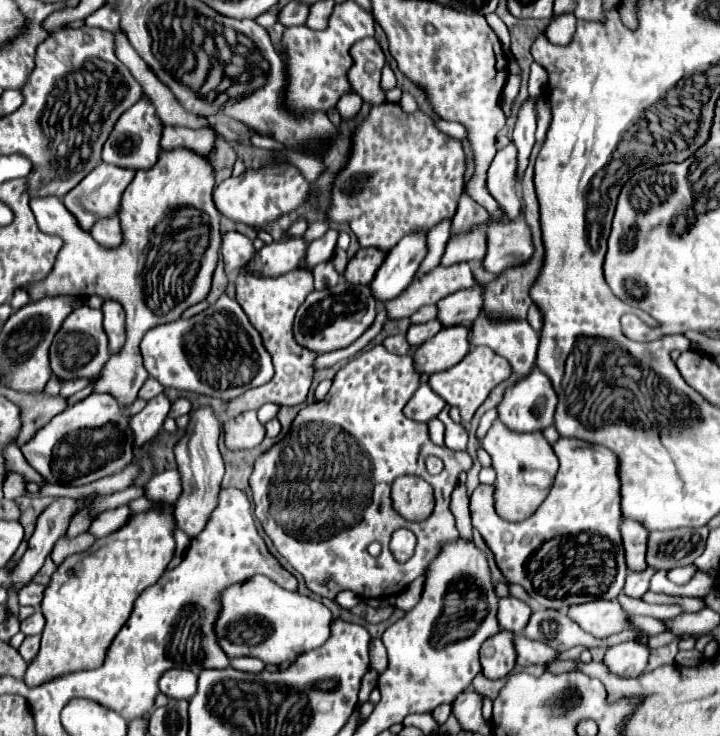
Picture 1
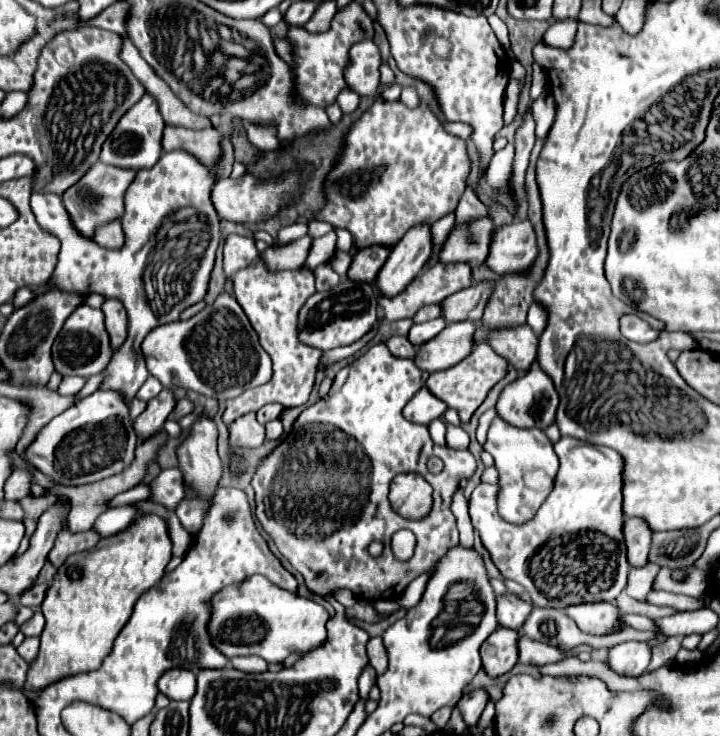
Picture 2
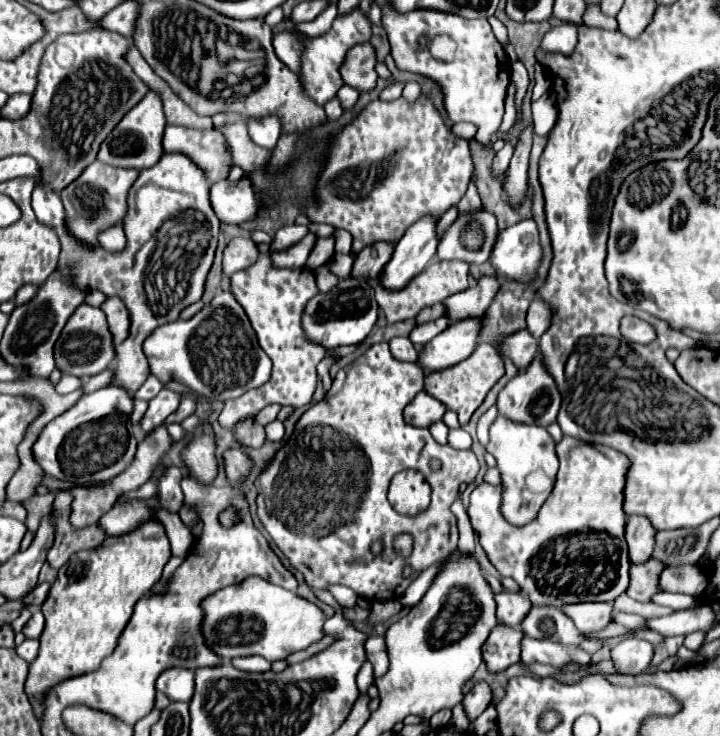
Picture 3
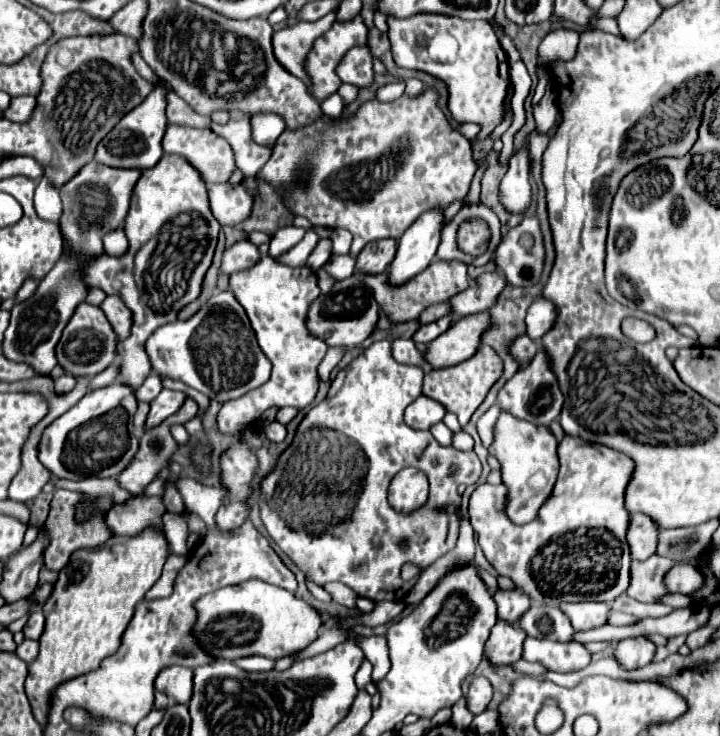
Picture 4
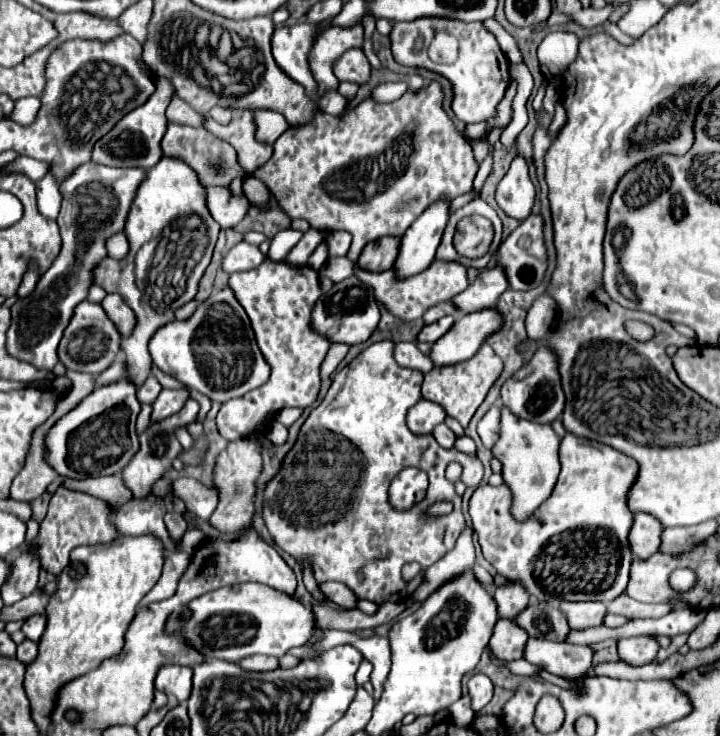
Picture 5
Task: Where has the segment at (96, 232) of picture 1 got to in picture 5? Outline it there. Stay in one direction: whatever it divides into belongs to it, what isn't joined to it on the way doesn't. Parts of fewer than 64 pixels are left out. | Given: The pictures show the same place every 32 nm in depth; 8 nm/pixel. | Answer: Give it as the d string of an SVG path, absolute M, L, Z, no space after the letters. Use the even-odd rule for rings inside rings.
M122 232L110 236L106 242L106 248L108 248L108 256L114 260L126 258L126 236Z

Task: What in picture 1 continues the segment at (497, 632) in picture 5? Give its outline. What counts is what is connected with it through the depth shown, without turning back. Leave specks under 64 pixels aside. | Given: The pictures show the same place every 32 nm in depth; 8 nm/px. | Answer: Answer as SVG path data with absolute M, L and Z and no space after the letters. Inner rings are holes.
M500 630L496 636L488 638L480 648L480 664L482 672L496 680L512 672L516 666L516 650L514 650L514 634Z

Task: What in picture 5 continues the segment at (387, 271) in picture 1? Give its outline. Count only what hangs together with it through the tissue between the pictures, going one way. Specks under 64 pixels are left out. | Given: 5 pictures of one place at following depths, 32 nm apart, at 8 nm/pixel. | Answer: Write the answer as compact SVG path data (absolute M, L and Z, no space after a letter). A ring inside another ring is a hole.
M440 200L440 204L432 204L432 208L428 208L428 212L424 212L424 216L420 216L420 220L408 228L408 232L402 236L400 254L394 264L398 278L412 276L428 268L442 240L448 216L450 202Z

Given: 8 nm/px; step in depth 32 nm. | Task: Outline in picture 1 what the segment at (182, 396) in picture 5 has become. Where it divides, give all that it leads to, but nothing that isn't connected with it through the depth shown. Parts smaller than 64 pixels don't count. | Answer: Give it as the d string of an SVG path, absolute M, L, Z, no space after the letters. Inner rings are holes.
M162 392L156 398L152 398L140 414L132 416L130 428L134 430L134 444L136 444L136 448L146 444L148 440L152 440L160 432L166 416L170 412L170 404L172 404L170 398Z

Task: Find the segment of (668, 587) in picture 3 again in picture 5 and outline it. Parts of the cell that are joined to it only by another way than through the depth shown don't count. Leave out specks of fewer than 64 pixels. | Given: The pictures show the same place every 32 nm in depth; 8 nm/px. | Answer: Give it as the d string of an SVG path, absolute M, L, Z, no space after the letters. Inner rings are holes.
M686 568L676 570L676 572L670 576L670 584L672 584L672 588L674 588L674 590L680 590L680 592L692 588L694 582L696 582L694 572L692 572L692 570L686 570Z

